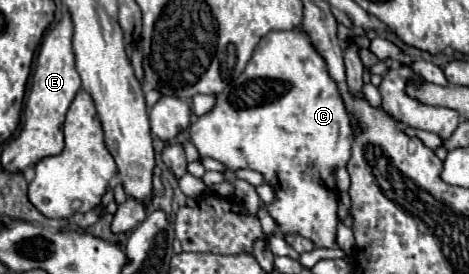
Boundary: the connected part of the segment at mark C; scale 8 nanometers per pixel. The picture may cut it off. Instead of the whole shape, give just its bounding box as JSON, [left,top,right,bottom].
[190,31,352,247]

